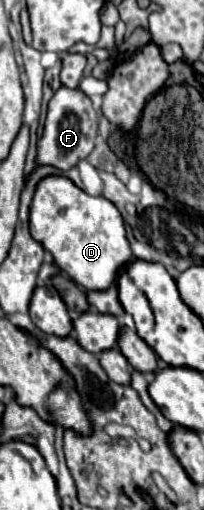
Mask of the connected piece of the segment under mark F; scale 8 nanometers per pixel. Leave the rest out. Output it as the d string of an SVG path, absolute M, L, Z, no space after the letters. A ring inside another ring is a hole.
M62 85L48 103L44 137L38 141L38 163L54 165L66 171L92 153L96 137L98 137L98 111L94 109L90 97L80 89L68 89Z

